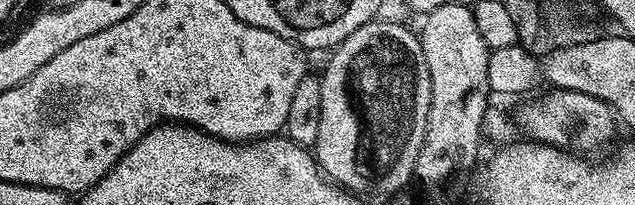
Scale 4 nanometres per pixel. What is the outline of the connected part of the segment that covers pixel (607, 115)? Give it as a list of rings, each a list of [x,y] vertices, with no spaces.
[[[553,88],[550,93],[544,93],[533,101],[524,99],[514,112],[516,128],[521,134],[527,135],[533,141],[539,141],[542,145],[553,145],[558,149],[567,149],[577,155],[592,155],[595,149],[604,149],[611,146],[617,140],[616,125],[618,118],[611,105],[594,95],[583,94],[582,91]]]

